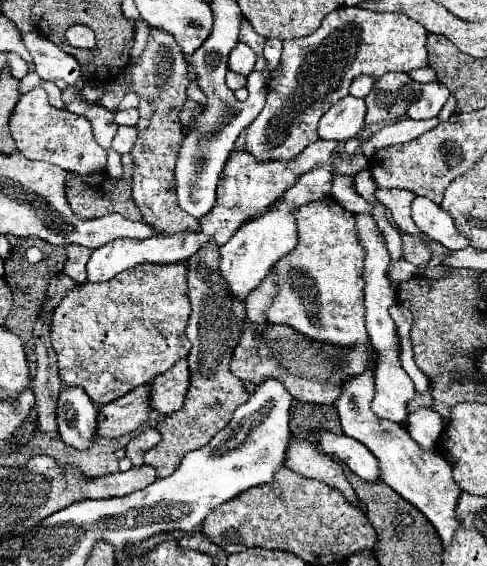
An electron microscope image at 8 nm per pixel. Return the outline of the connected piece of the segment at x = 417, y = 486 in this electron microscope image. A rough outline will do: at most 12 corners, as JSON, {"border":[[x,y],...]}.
{"border":[[375,373],[337,399],[343,433],[377,459],[383,483],[415,505],[443,547],[461,489],[437,451],[371,411]]}

